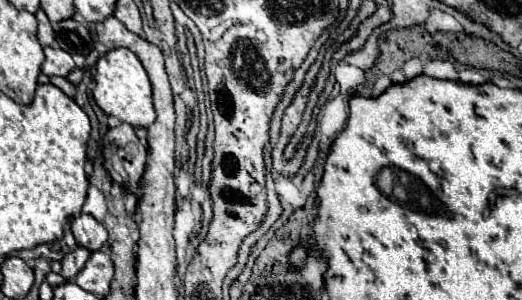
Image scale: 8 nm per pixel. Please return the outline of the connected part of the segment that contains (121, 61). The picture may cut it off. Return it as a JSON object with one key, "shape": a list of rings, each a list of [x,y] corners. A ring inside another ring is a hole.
{"shape":[[[113,49],[97,61],[93,99],[107,115],[117,117],[131,127],[149,127],[155,121],[149,77],[137,55],[129,49]]]}

